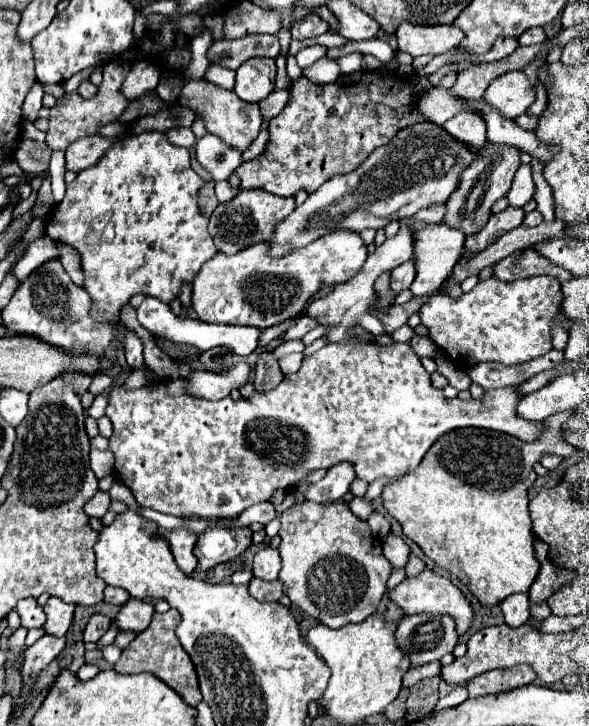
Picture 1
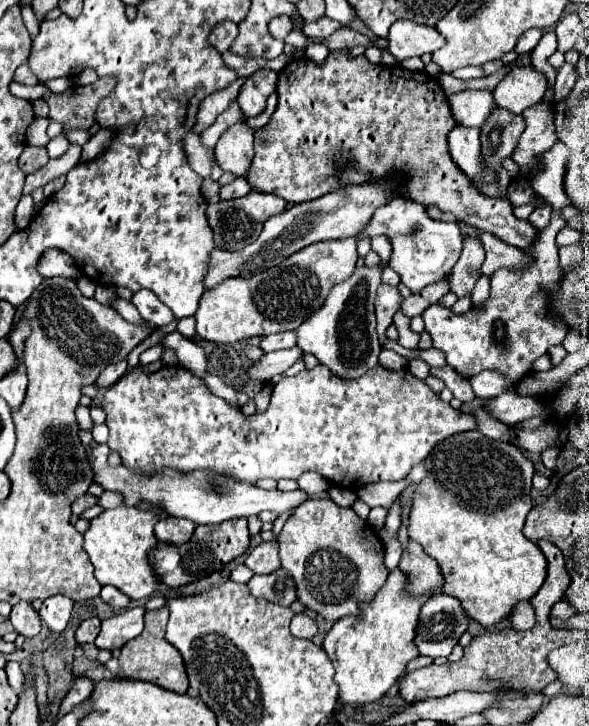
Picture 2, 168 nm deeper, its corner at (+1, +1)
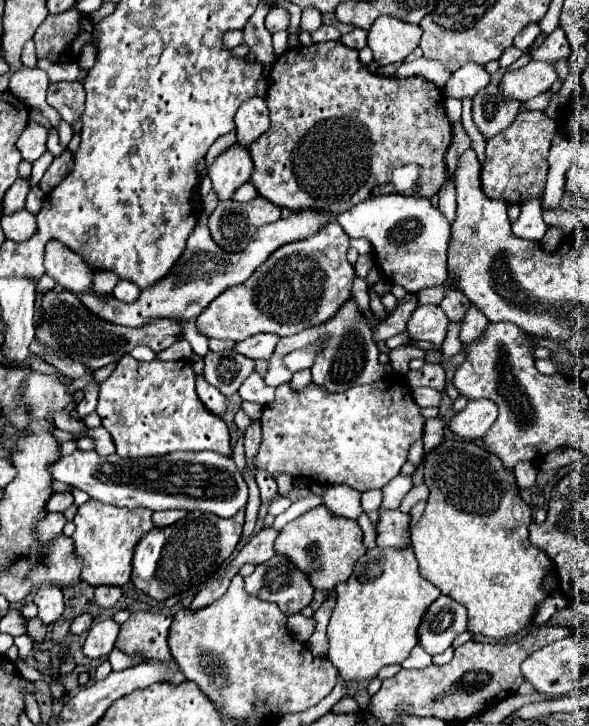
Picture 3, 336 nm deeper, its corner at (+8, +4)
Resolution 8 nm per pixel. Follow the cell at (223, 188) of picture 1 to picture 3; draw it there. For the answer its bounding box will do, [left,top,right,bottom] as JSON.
[233,181,257,201]

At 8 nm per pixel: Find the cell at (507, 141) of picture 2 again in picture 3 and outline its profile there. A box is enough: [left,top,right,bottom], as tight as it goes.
[473,83,519,139]

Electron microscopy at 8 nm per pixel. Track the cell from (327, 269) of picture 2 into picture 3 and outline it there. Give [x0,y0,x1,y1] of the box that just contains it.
[195,221,355,341]

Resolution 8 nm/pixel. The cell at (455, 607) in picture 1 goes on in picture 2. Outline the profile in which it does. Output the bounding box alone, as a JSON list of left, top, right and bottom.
[400,540,442,594]

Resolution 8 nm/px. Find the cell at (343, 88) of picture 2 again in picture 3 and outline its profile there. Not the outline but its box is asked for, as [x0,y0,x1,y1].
[249,41,453,215]

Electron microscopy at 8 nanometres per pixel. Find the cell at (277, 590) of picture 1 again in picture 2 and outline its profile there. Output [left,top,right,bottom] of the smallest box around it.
[248,568,296,606]

